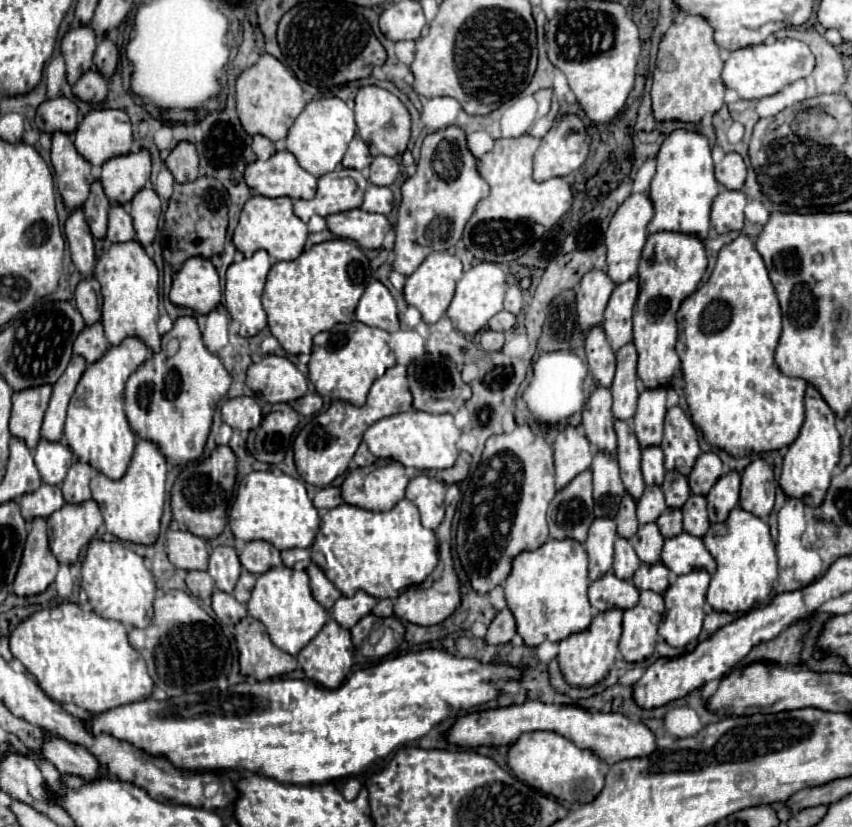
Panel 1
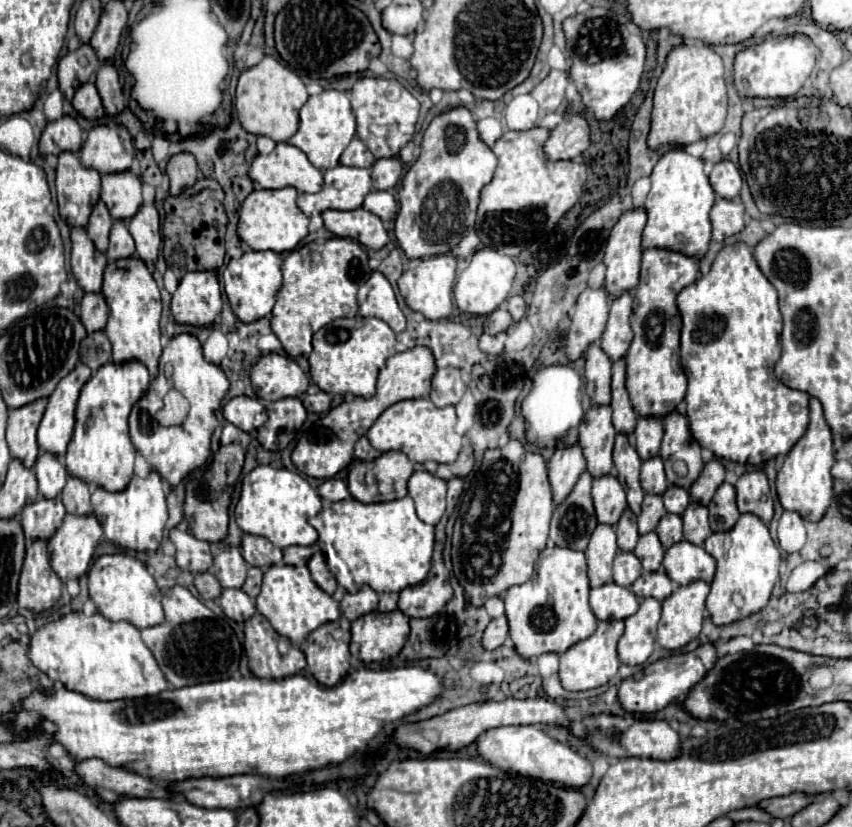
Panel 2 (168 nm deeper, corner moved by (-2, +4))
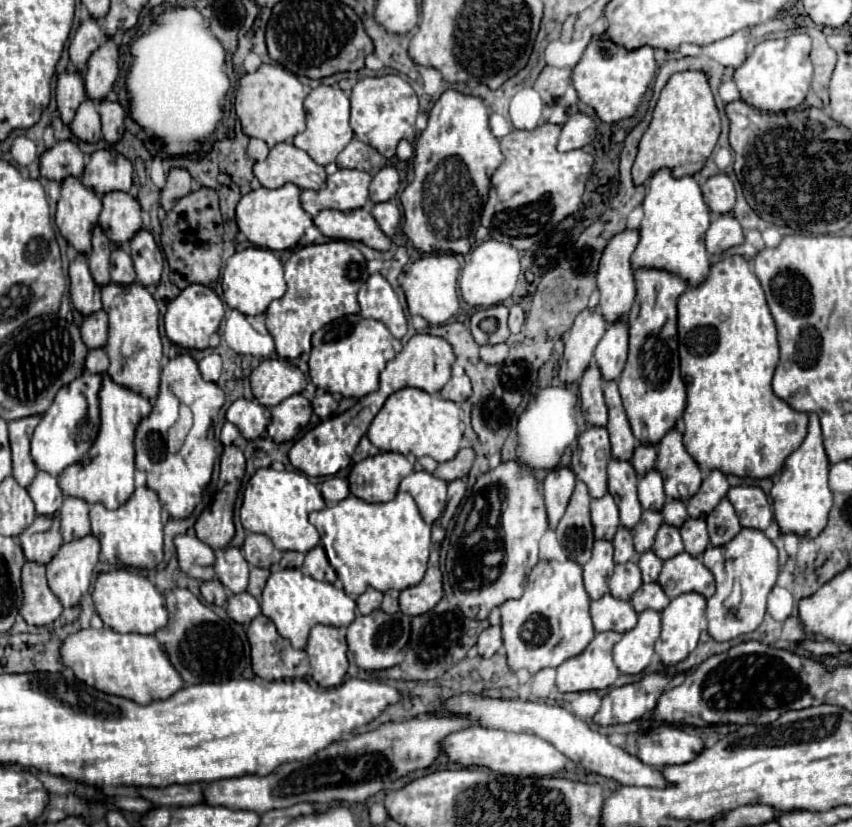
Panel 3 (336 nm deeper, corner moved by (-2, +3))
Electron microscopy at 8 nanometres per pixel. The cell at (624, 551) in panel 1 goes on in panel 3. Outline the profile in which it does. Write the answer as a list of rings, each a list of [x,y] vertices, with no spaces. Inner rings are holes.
[[[631,560],[625,564],[617,564],[609,582],[609,594],[615,594],[615,598],[631,600],[631,594],[635,594],[641,584],[641,570],[637,562]]]

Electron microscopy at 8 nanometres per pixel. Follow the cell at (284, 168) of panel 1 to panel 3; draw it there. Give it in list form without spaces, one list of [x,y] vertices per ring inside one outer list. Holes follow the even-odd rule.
[[[289,142],[273,146],[263,162],[255,162],[253,172],[265,188],[279,188],[293,182],[301,190],[321,190],[327,178],[323,166],[315,164],[305,150]]]

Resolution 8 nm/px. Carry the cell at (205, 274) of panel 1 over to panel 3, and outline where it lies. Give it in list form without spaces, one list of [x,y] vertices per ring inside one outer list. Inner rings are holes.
[[[191,284],[177,298],[171,300],[171,304],[169,304],[167,312],[165,312],[165,318],[163,318],[165,334],[173,344],[177,344],[181,348],[205,350],[209,346],[211,334],[217,332],[223,314],[225,314],[223,302],[219,300],[219,296],[209,286]]]

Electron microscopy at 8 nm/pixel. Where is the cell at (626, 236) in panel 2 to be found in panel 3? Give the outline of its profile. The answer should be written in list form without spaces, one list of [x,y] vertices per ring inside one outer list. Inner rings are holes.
[[[621,232],[617,236],[613,236],[603,252],[603,258],[599,262],[599,270],[597,270],[597,288],[599,288],[599,310],[605,318],[605,322],[615,322],[615,318],[619,318],[619,314],[623,314],[623,318],[629,314],[633,300],[635,300],[635,280],[633,280],[633,270],[629,264],[629,258],[635,250],[639,242],[639,234],[637,232]]]

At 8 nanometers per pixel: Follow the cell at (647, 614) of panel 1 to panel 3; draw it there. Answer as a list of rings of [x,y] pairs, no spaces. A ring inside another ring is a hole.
[[[645,610],[633,630],[625,632],[613,648],[615,666],[623,674],[643,672],[653,656],[653,646],[659,638],[659,612]]]

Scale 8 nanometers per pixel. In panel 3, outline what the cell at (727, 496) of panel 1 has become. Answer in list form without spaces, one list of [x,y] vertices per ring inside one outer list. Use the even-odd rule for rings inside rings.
[[[727,498],[705,518],[705,522],[707,522],[707,528],[709,528],[711,546],[727,544],[741,530],[739,518],[737,518],[737,514],[735,514],[735,510],[733,510],[733,506]]]

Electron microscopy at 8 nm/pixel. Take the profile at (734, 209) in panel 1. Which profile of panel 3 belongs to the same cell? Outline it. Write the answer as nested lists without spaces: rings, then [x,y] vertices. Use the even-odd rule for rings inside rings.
[[[713,216],[713,222],[705,234],[705,246],[709,254],[721,254],[733,246],[743,244],[743,228],[741,224],[731,216]]]

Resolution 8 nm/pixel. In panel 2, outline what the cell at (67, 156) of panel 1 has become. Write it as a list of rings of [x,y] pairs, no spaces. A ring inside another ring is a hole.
[[[63,151],[57,163],[57,203],[59,215],[69,225],[87,225],[93,205],[99,201],[101,179],[95,169],[79,163],[71,151]]]

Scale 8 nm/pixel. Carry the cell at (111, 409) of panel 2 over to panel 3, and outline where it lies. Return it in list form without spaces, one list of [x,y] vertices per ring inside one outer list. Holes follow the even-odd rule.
[[[107,374],[103,376],[103,388],[99,392],[99,402],[101,402],[101,428],[97,434],[97,440],[93,448],[89,450],[87,458],[77,464],[69,466],[59,478],[59,488],[63,490],[65,496],[73,498],[83,498],[87,504],[103,502],[109,510],[115,510],[115,506],[121,506],[131,498],[135,486],[133,486],[133,474],[135,474],[135,430],[141,418],[149,416],[151,412],[151,402],[143,398],[141,394],[123,388],[115,384]]]

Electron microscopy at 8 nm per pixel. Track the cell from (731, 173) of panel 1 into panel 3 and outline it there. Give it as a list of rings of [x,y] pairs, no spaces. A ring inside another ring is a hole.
[[[725,174],[711,176],[701,186],[701,192],[711,214],[729,214],[735,206],[735,186]]]

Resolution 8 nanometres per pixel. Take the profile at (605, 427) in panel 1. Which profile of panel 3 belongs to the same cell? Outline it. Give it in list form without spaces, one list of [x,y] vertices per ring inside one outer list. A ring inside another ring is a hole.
[[[589,426],[581,436],[579,436],[579,452],[573,454],[571,460],[571,470],[575,470],[575,478],[585,482],[589,488],[591,498],[601,498],[607,494],[607,462],[611,460],[611,446],[609,446],[609,434],[605,428]]]

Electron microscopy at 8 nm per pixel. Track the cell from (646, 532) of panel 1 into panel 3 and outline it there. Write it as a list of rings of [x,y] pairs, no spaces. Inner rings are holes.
[[[645,552],[637,558],[639,562],[639,568],[641,568],[641,574],[643,574],[643,582],[649,584],[649,582],[657,582],[657,576],[659,576],[659,570],[663,568],[663,562],[653,554],[653,552]]]

